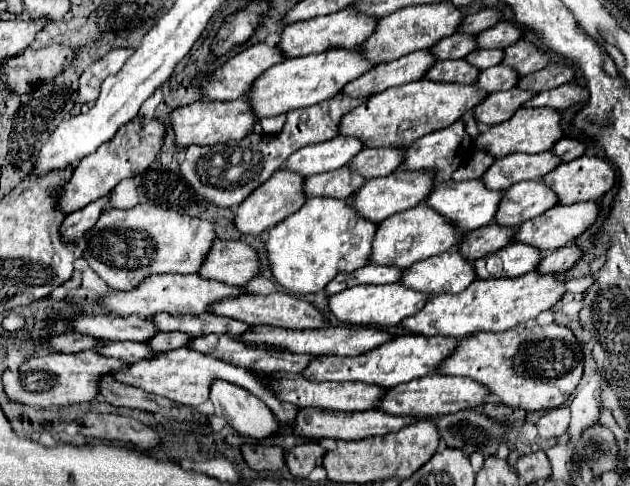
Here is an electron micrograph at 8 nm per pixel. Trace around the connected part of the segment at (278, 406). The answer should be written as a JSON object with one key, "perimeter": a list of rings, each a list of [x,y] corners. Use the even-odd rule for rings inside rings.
{"perimeter":[[[179,348],[177,352],[165,352],[165,354],[159,354],[155,356],[153,360],[141,360],[137,364],[131,364],[129,366],[129,372],[117,372],[115,380],[123,382],[123,384],[129,384],[129,386],[135,386],[135,388],[141,388],[145,392],[151,392],[151,394],[157,394],[157,396],[163,396],[163,398],[169,398],[177,404],[185,404],[185,406],[201,406],[203,402],[209,400],[209,388],[215,380],[225,380],[225,382],[231,382],[235,386],[241,386],[245,390],[249,390],[251,394],[255,394],[259,400],[263,400],[271,412],[283,422],[283,424],[293,424],[295,422],[295,416],[299,412],[299,408],[295,404],[289,404],[289,402],[281,402],[275,392],[269,388],[269,384],[265,384],[265,378],[261,380],[259,374],[255,372],[247,372],[245,368],[239,368],[239,366],[233,366],[233,364],[227,364],[223,360],[213,360],[213,356],[207,356],[207,354],[201,354],[197,350],[191,350],[191,348]]]}

